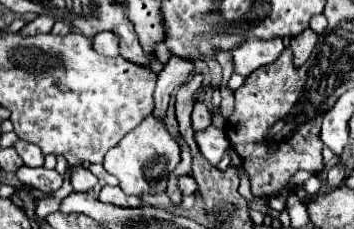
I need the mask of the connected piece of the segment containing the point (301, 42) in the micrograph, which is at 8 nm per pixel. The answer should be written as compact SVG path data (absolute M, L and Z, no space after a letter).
M306 29L300 35L292 37L290 51L294 51L294 61L306 61L310 57L316 41L318 41L318 35L312 29Z

